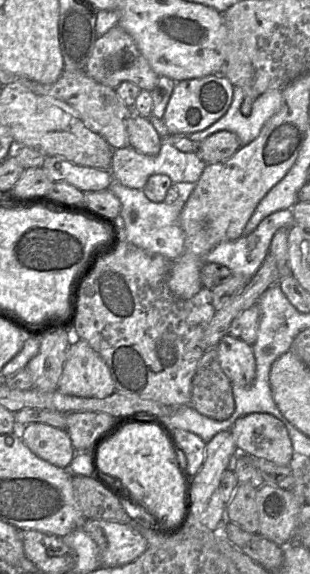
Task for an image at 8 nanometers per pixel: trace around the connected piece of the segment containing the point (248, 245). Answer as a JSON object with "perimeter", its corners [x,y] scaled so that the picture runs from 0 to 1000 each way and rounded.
{"perimeter":[[[939,364],[881,369],[803,409],[706,423],[661,446],[661,456],[703,458],[735,465],[748,476],[813,483],[852,456],[887,404],[948,390]]]}

